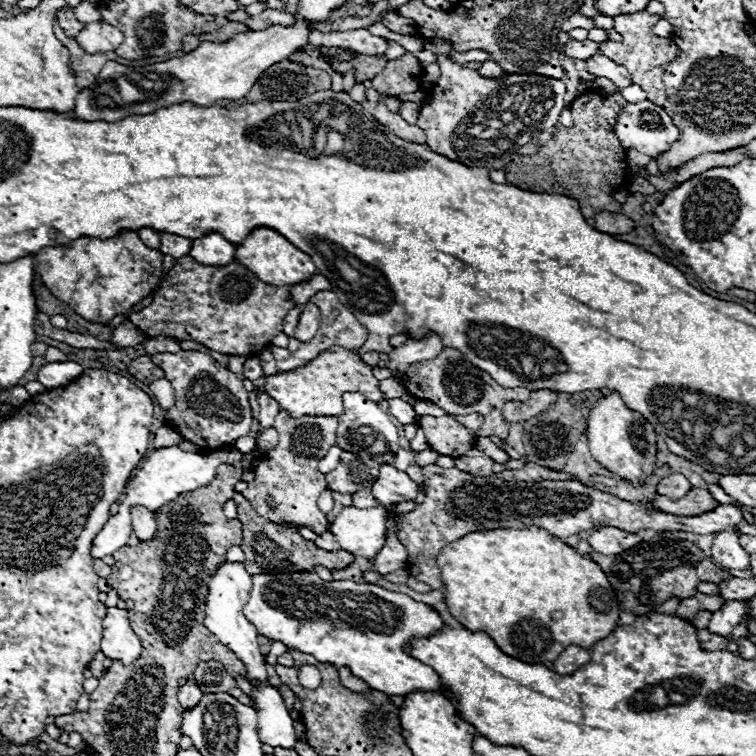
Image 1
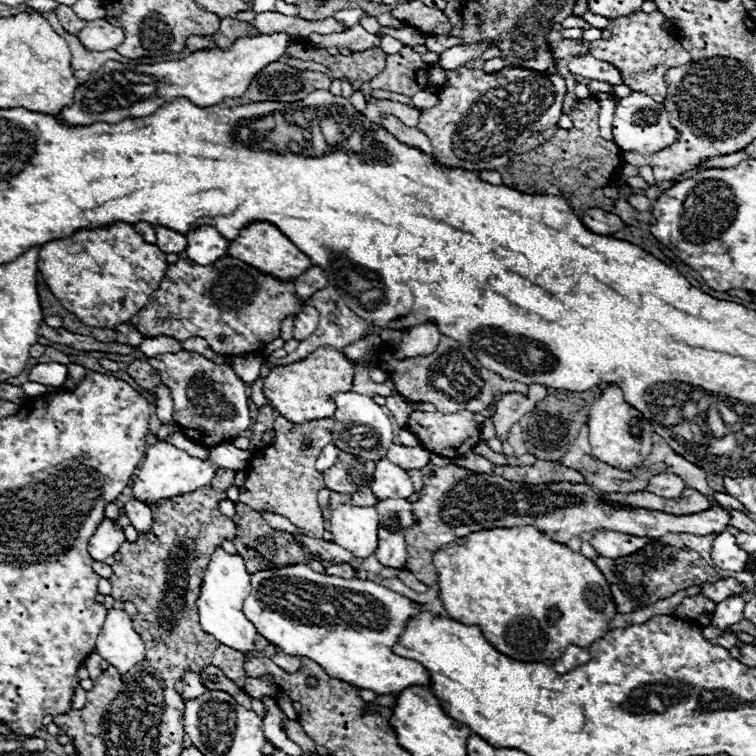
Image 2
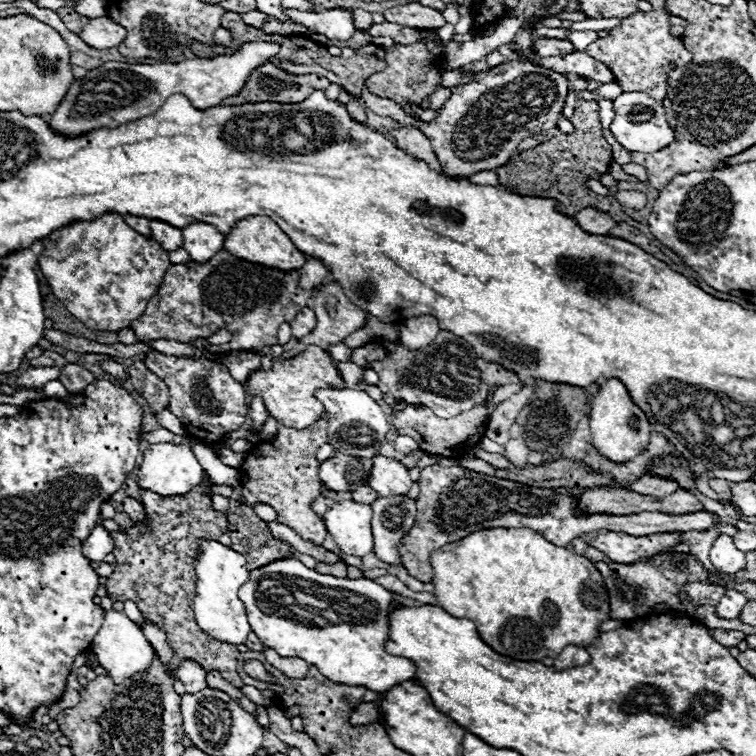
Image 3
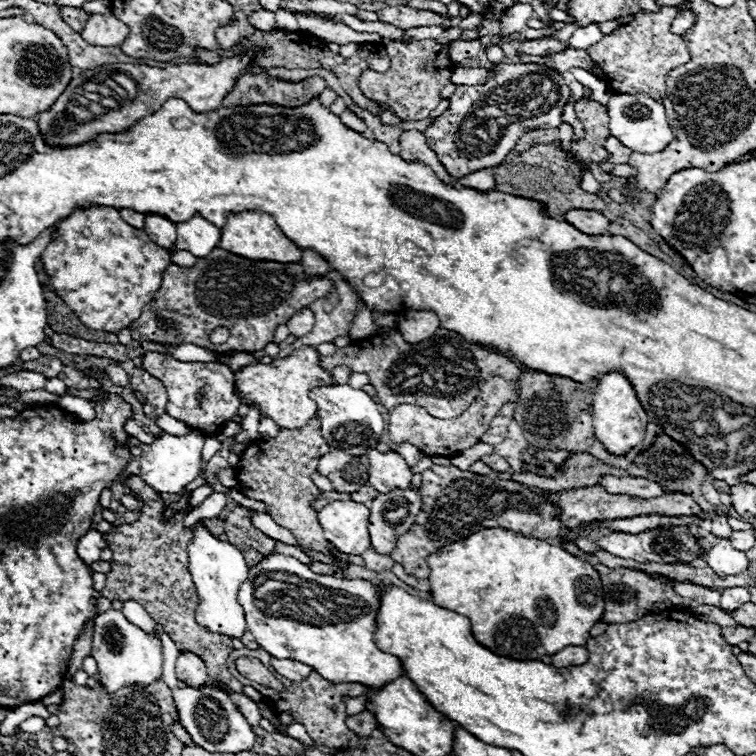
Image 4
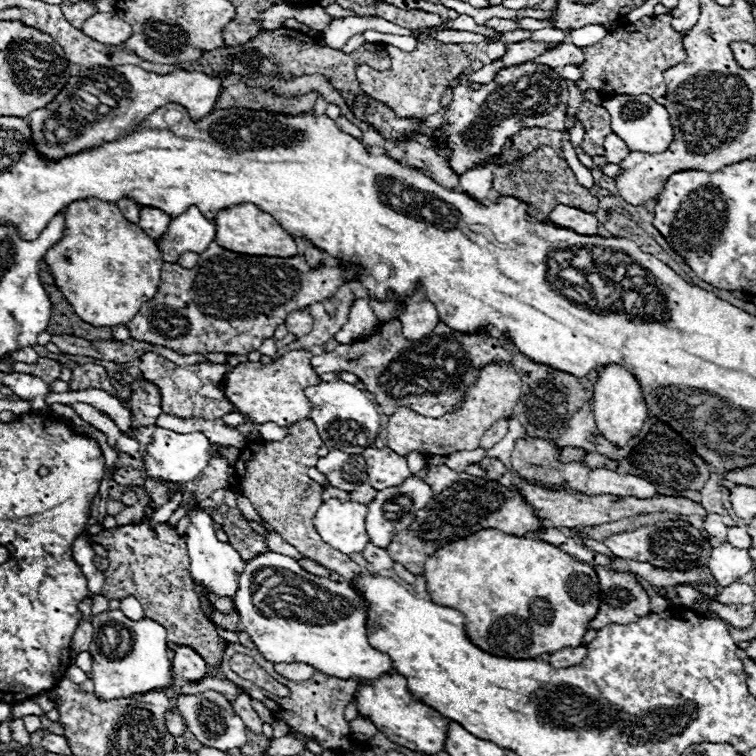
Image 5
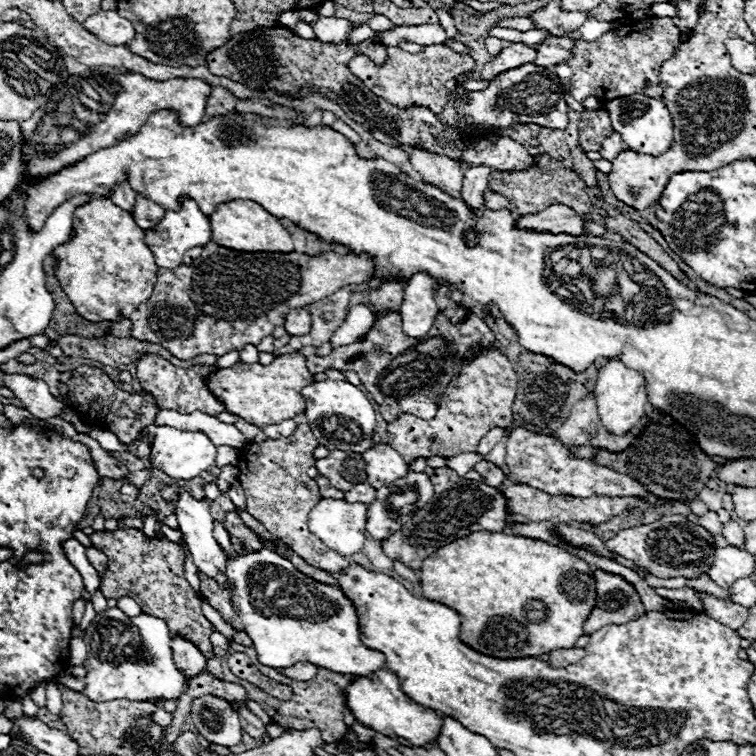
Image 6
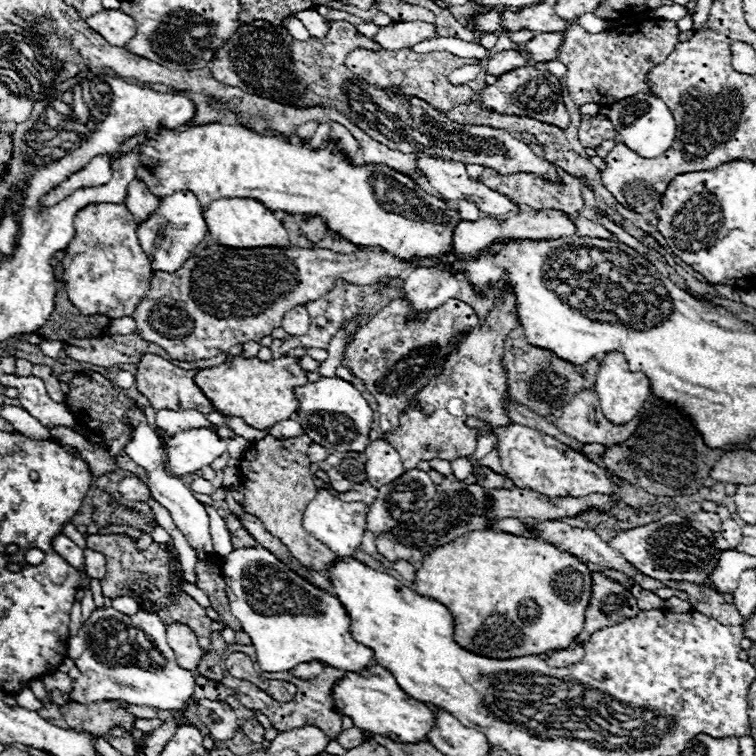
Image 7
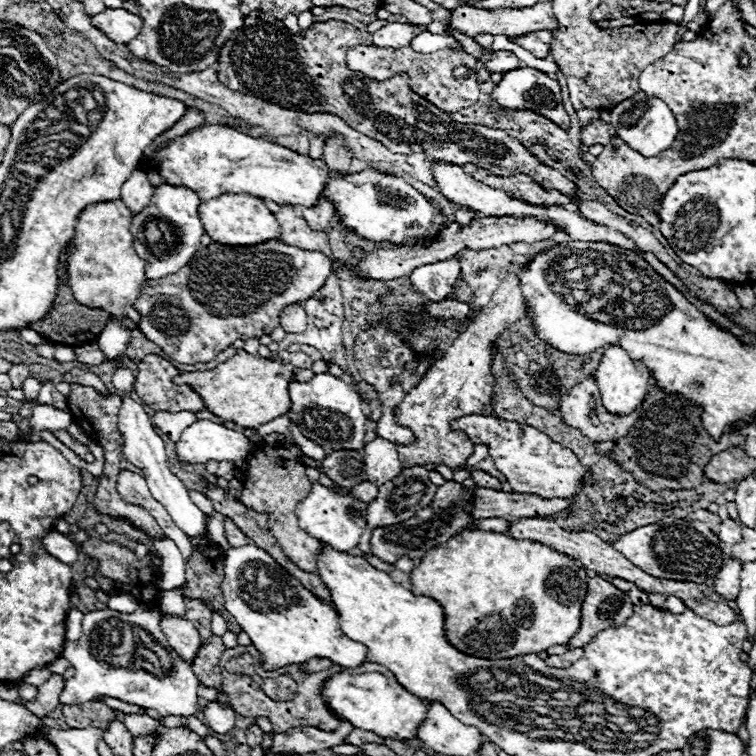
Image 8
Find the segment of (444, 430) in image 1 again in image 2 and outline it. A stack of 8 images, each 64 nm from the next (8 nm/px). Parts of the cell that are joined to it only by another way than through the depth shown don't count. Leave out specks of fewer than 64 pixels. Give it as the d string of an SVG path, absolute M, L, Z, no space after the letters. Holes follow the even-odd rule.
M412 410L408 420L406 420L406 430L410 430L418 440L420 446L426 448L432 454L444 456L444 458L454 458L470 452L474 446L478 446L480 438L480 426L474 422L472 412L456 412L452 416L440 416L440 412L422 412L422 410Z

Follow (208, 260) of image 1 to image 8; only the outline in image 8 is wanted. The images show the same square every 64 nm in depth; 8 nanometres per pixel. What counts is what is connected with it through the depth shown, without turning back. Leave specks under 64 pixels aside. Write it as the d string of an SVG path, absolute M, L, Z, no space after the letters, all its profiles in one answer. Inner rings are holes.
M160 184L154 188L150 208L132 214L132 248L146 262L146 280L158 280L162 276L176 274L196 254L200 248L200 238L206 234L198 218L198 204L200 200L190 188Z

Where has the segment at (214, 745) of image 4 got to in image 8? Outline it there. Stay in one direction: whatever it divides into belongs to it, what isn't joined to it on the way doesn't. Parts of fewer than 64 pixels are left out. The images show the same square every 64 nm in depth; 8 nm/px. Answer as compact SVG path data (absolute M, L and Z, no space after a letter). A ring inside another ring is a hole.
M208 702L202 710L202 722L216 734L226 734L234 728L236 712L220 702Z

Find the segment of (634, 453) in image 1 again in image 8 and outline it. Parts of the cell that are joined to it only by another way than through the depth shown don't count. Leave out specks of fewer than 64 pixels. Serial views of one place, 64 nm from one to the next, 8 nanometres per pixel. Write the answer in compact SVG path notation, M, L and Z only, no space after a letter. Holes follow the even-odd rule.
M608 346L608 348L604 348L600 366L596 368L596 382L598 382L598 388L600 388L602 404L604 404L612 414L628 414L628 412L636 410L638 404L642 404L646 392L650 390L652 374L650 374L650 370L644 366L644 362L632 360L632 358L626 354L626 350L622 350L620 346Z

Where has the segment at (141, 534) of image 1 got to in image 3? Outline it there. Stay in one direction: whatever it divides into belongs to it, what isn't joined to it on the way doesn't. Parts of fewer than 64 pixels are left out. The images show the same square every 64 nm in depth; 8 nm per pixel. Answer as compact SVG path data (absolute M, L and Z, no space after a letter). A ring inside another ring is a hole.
M130 496L124 498L122 508L124 508L124 512L126 512L134 522L140 522L140 520L144 518L144 506L142 506L142 502L138 502L138 500L130 498Z

